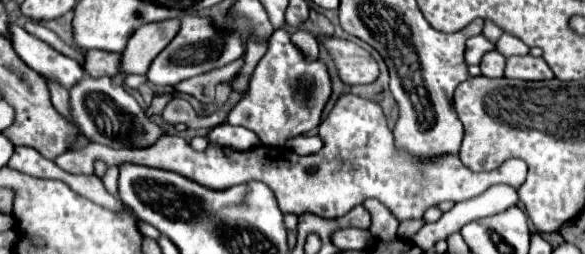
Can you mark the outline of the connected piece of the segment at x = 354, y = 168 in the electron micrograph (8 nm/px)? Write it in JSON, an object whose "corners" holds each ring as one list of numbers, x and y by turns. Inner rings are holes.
{"corners":[[343,94,337,100,335,108,319,125,319,138,323,140,323,148,309,156,299,156,289,148,269,146,255,146,245,152,209,146,203,152,197,152,179,136,163,136,157,140,157,144,153,144,153,148,141,150,111,150,101,144,87,144,85,148,61,154,53,162,71,174,93,174,97,160,103,160,107,166,133,162,149,168,181,172,183,176,189,176,191,180,197,180,209,188,231,188,235,184,259,180,275,192,283,214,303,216,311,212,323,218,345,216,351,208,363,204,367,198,383,202,399,220,423,218,429,206,445,200,469,200,495,184,519,188,527,176,527,164,517,158,507,160,493,172,473,172,465,168,463,162,453,154,419,160,395,144,393,130,387,126,383,108,353,94],[311,166,319,166,319,174,309,174]]}

